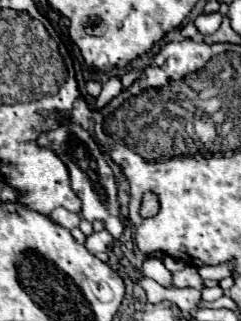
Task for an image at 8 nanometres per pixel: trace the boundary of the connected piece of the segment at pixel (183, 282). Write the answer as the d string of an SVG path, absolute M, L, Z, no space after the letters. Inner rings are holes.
M187 266L185 270L171 274L171 288L197 288L197 290L201 290L203 280L199 278L197 268Z

